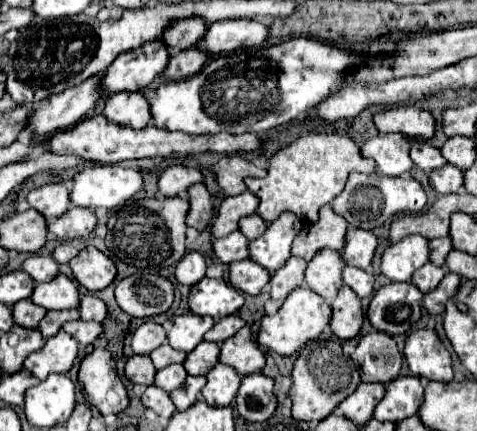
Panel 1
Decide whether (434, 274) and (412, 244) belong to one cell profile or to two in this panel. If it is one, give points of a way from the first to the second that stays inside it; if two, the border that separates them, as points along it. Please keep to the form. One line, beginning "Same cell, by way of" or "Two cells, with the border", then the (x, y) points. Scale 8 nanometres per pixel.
Two cells, with the border (410, 281), (412, 279), (413, 273), (417, 271), (419, 267), (422, 267), (423, 265), (425, 265), (425, 263), (429, 262)

